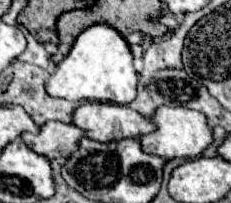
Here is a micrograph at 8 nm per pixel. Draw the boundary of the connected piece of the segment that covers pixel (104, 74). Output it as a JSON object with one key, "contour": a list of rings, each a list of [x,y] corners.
{"contour":[[[91,25],[85,29],[69,55],[57,65],[55,73],[45,81],[45,91],[51,97],[69,101],[99,101],[127,105],[137,97],[137,71],[133,69],[133,55],[125,39],[109,25]]]}

